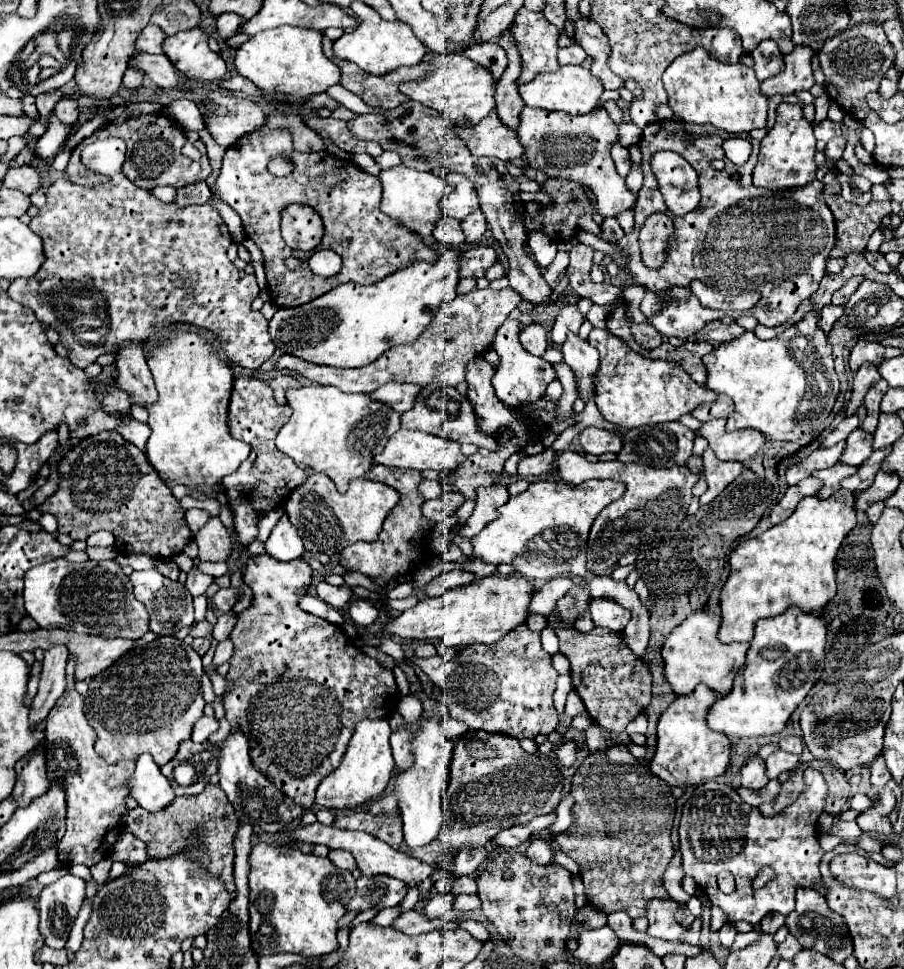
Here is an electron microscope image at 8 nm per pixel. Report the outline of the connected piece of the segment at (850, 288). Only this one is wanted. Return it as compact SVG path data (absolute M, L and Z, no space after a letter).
M853 277L853 279L849 279L835 295L833 295L833 301L831 303L835 303L835 305L845 305L847 301L849 301L849 297L855 293L855 289L857 289L857 285L863 281L863 277Z

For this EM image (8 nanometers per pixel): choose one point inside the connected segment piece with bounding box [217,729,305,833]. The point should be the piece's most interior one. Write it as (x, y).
(256, 801)

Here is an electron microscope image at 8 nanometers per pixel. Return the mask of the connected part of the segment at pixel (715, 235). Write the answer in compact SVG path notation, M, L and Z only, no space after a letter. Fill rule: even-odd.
M659 119L643 129L639 145L643 151L641 169L645 173L645 181L635 203L635 227L639 231L649 215L661 211L673 219L677 231L675 243L671 245L661 269L645 269L639 241L631 239L631 233L623 235L617 243L611 243L599 235L579 229L575 239L601 253L613 253L617 247L625 249L629 253L629 275L639 285L647 287L647 291L663 293L673 285L689 287L693 279L699 279L705 285L715 287L719 293L733 297L759 291L761 299L747 311L735 311L735 317L751 315L765 327L779 327L793 317L801 301L809 299L817 291L819 281L825 275L825 261L835 245L835 221L823 201L823 183L817 179L801 189L789 189L789 193L769 193L769 189L757 189L751 183L751 171L757 161L759 141L745 137L751 141L753 153L747 163L733 165L721 149L723 141L729 137L743 135L721 133L721 129L713 129L713 125L689 125L675 119ZM661 149L683 155L699 175L701 201L695 211L683 217L669 213L649 167L651 155ZM715 159L725 161L723 171L715 171L711 167L711 161ZM731 173L737 173L739 181L729 179Z

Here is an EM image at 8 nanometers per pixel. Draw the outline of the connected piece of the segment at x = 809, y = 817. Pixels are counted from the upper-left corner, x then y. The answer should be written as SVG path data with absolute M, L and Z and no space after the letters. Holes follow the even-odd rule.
M805 769L803 781L807 791L801 793L793 805L773 817L767 817L759 809L747 805L733 787L717 781L697 785L683 805L679 829L683 869L705 891L709 901L727 913L729 923L749 921L755 925L767 913L787 915L795 907L795 889L799 887L817 889L823 895L827 893L819 873L823 849L817 841L817 817L823 813L827 785L817 769ZM763 865L771 865L775 869L775 879L763 889L753 889L753 877ZM721 869L729 869L735 875L737 887L731 895L725 895L717 887L717 873Z

